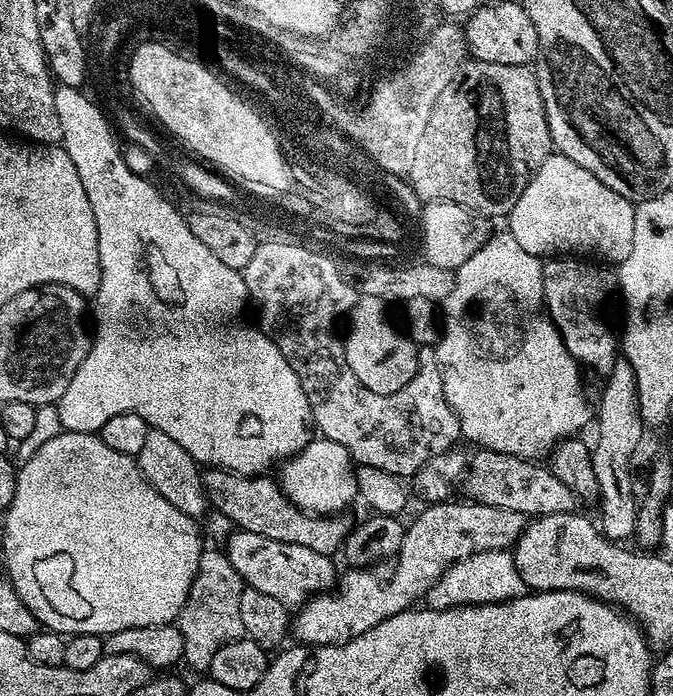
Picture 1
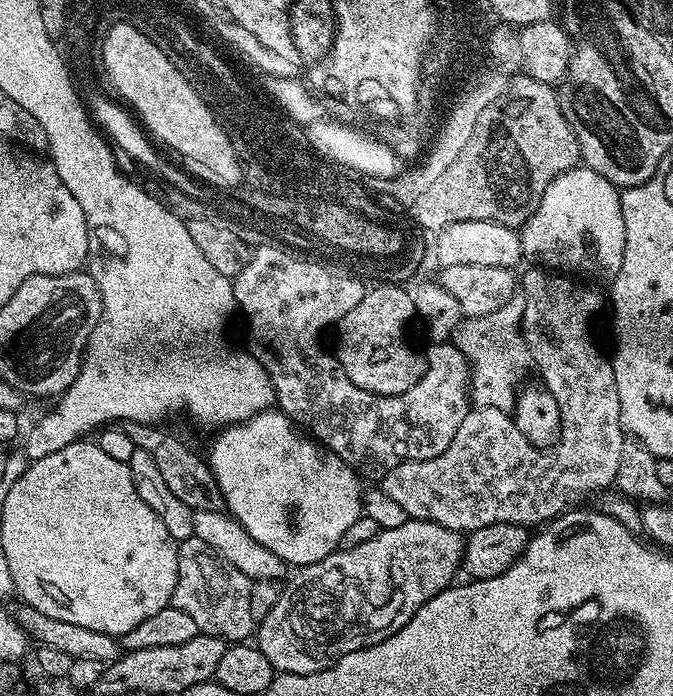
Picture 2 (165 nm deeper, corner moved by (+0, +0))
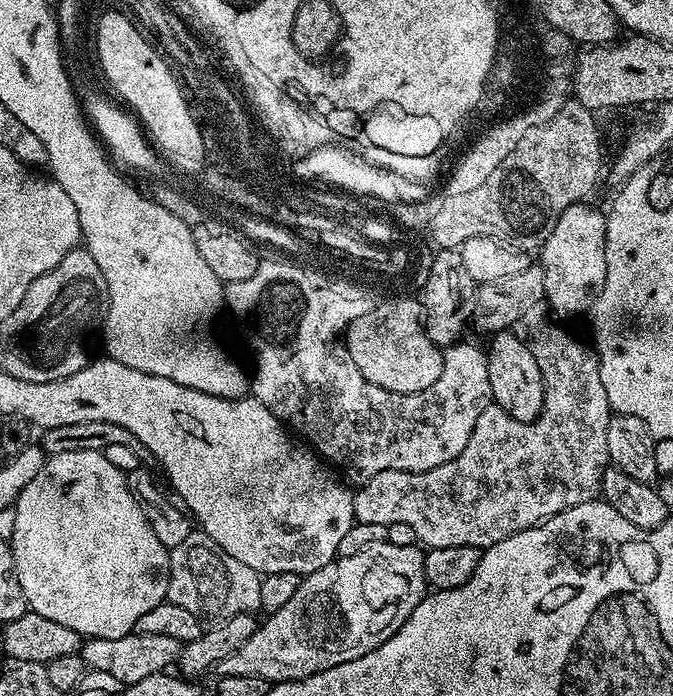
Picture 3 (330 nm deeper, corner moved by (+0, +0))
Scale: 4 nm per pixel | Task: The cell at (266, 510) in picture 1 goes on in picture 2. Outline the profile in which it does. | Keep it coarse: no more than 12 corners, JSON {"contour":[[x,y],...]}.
{"contour":[[127,421],[130,442],[158,465],[193,513],[219,509],[205,459],[155,424]]}

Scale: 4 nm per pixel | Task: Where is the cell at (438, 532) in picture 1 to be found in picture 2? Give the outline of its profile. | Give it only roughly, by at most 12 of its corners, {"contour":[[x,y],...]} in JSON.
{"contour":[[408,518],[291,573],[259,621],[280,674],[406,626],[465,543]]}

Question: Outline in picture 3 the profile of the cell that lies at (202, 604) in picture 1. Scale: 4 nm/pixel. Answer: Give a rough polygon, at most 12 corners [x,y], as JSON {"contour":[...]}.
{"contour":[[194,530],[167,603],[219,622],[261,611],[261,573]]}

